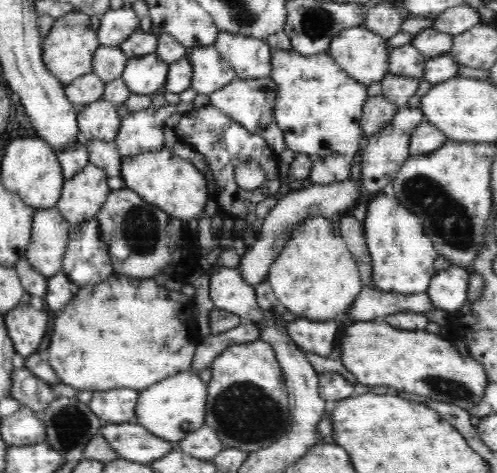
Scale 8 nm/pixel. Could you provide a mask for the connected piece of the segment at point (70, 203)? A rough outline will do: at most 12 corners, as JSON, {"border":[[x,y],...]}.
{"border":[[89,162],[55,207],[73,226],[96,218],[111,191]]}

